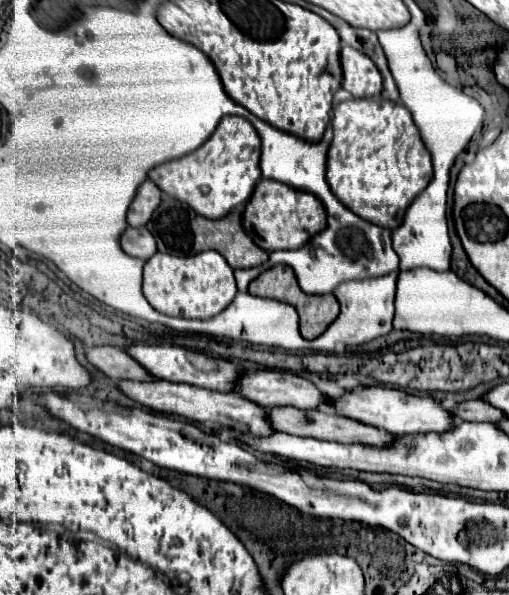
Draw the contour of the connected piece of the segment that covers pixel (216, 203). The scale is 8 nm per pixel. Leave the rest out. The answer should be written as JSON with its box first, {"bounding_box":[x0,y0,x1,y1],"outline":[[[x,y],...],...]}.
{"bounding_box":[149,116,261,218],"outline":[[[225,116],[215,132],[209,136],[209,140],[205,144],[201,144],[195,152],[177,158],[177,160],[169,160],[165,164],[159,164],[155,168],[151,168],[149,172],[149,180],[157,184],[157,188],[173,198],[177,198],[179,202],[185,202],[189,208],[193,208],[195,212],[199,212],[201,216],[207,218],[223,218],[225,214],[229,214],[237,204],[245,204],[251,194],[255,184],[261,178],[261,168],[259,168],[259,156],[261,156],[261,140],[255,132],[255,128],[241,116]]]}

